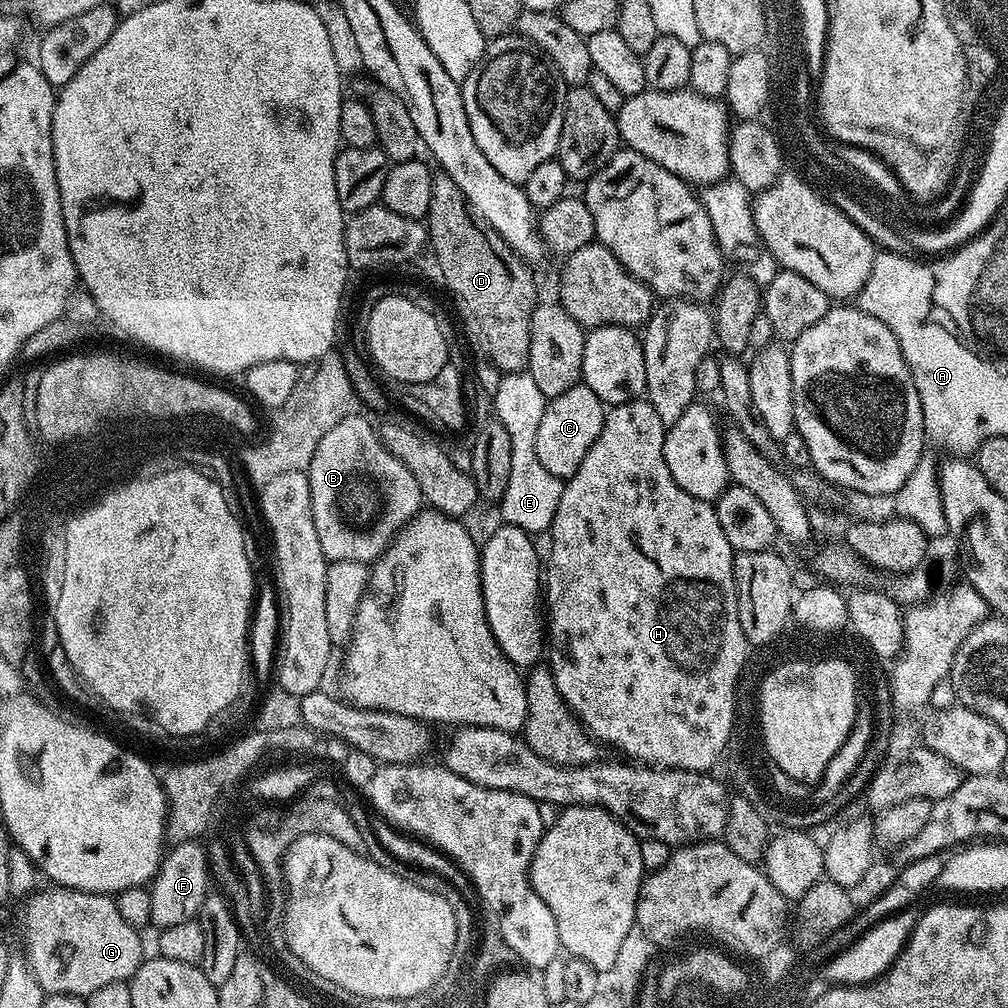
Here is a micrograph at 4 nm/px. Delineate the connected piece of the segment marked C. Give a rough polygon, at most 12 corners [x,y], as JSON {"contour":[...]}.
{"contour":[[583,382],[551,397],[538,462],[574,475],[602,434],[603,401]]}

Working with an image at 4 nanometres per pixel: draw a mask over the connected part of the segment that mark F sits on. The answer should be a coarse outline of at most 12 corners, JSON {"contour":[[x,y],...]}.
{"contour":[[172,844],[152,880],[157,929],[197,919],[210,891],[207,847]]}

